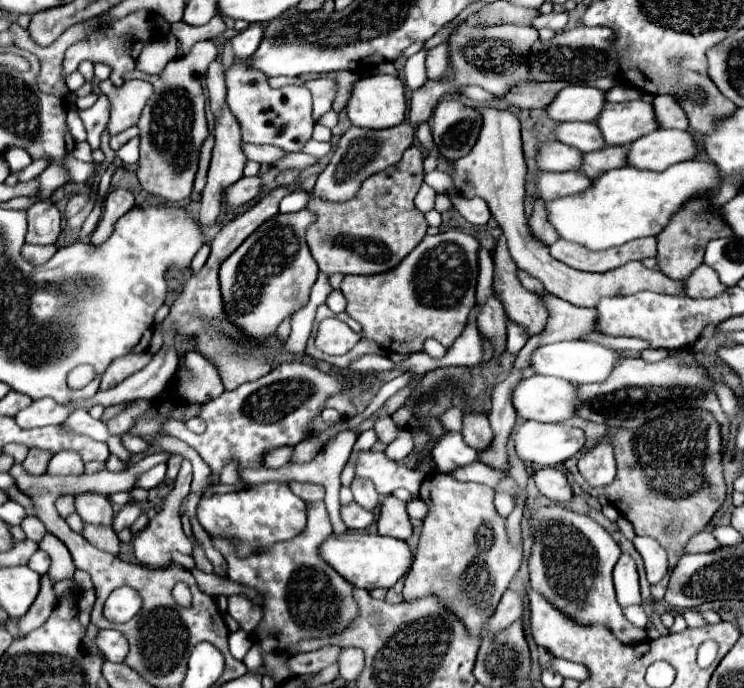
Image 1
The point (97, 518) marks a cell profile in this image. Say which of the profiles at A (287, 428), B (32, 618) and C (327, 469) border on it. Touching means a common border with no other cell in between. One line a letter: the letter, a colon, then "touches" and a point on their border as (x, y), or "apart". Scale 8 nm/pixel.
A: apart
B: apart
C: apart

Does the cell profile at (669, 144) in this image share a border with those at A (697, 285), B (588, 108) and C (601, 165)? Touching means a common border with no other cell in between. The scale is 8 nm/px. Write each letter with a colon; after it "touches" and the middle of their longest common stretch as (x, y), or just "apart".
A: apart
B: apart
C: touches (626, 155)

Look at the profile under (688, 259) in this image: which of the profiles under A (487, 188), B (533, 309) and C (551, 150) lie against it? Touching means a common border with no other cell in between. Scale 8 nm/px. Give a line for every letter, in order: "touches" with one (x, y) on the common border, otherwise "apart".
A: touches (669, 276)
B: apart
C: apart

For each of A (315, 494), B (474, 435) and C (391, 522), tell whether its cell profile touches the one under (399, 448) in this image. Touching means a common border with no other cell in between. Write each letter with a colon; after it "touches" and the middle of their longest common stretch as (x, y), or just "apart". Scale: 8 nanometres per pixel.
A: apart
B: apart
C: apart

